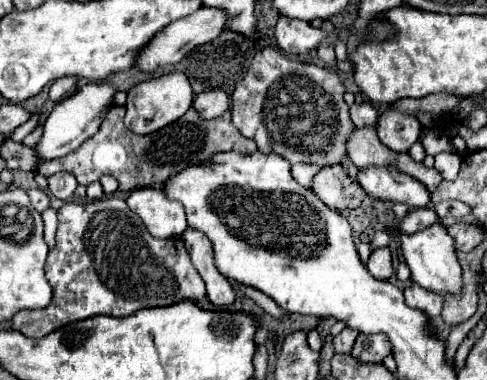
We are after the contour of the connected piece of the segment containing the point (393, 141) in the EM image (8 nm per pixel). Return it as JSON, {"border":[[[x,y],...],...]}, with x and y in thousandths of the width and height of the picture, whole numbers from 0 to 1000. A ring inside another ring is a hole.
{"border":[[[793,289],[772,332],[780,374],[809,400],[838,400],[862,363],[867,332],[850,305],[834,305],[809,289]]]}

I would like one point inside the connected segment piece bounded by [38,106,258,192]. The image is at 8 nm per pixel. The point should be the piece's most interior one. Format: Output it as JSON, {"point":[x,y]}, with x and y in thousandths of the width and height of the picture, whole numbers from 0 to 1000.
{"point":[279,424]}

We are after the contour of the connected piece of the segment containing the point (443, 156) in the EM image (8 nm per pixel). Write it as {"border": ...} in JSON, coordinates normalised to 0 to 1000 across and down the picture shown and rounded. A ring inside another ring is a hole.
{"border":[[[906,400],[895,411],[895,447],[912,463],[912,474],[932,479],[949,434],[949,416],[924,400]]]}

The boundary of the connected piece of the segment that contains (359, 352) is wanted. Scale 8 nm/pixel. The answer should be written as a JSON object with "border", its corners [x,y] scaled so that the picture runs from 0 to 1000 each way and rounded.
{"border":[[[735,879],[719,932],[739,953],[784,953],[801,932],[801,905],[797,889],[780,879]]]}

